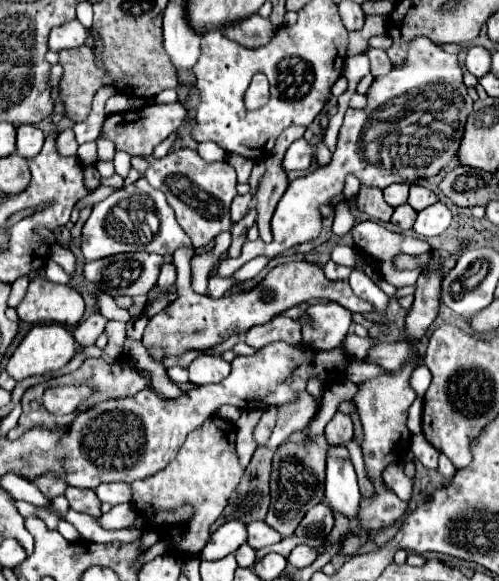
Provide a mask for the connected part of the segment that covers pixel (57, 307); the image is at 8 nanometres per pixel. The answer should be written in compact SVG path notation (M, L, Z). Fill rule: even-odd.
M45 277L31 279L17 315L27 323L61 323L75 327L83 317L83 297L69 285L51 283Z

